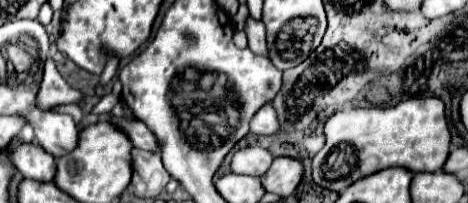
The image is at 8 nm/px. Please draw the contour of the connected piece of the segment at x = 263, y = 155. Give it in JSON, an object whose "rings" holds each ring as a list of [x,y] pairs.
{"rings":[[[246,147],[240,149],[234,159],[232,159],[232,171],[238,175],[252,175],[252,177],[262,177],[264,171],[272,165],[274,157],[270,151],[262,147]]]}

